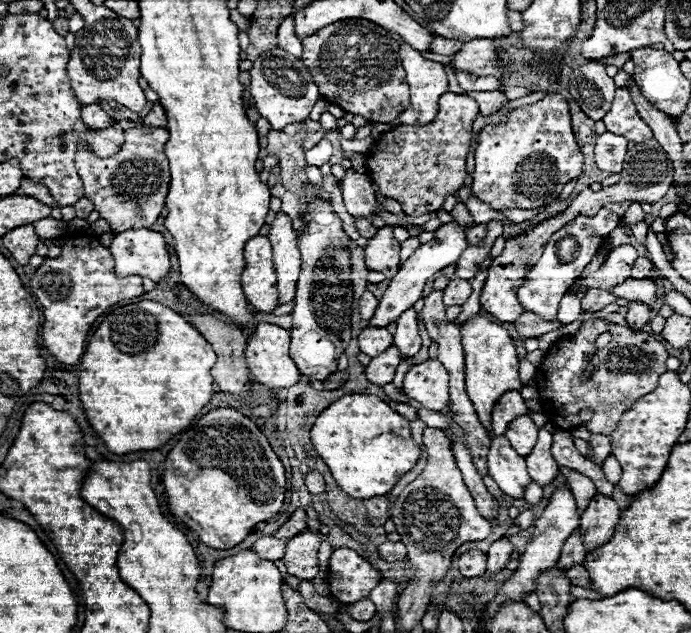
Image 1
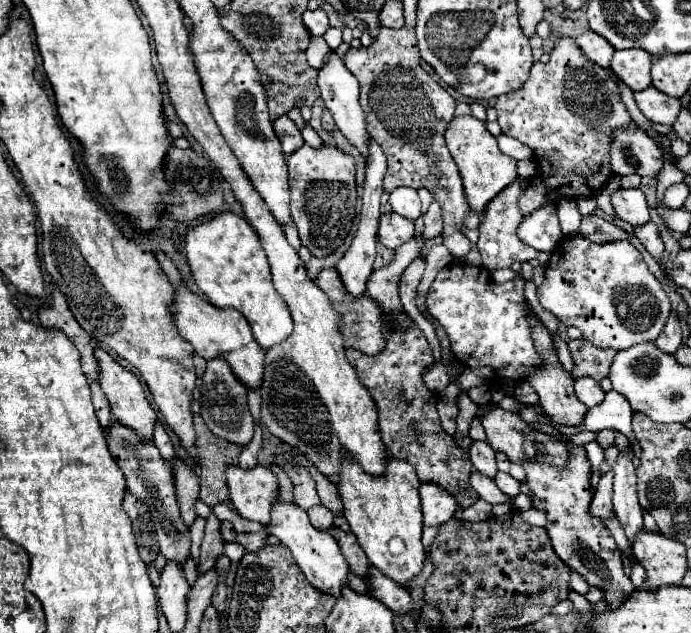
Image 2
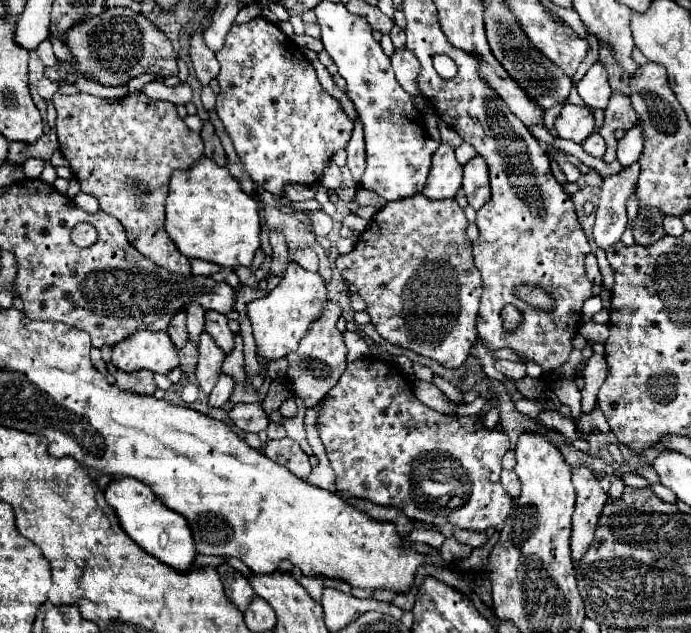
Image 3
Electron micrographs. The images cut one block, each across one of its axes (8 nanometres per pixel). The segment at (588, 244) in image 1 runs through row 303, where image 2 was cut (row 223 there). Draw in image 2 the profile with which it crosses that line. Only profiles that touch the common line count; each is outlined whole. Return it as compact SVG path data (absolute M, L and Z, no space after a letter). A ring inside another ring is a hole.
M542 204L534 212L526 214L518 226L518 238L530 248L550 254L562 238L556 206Z

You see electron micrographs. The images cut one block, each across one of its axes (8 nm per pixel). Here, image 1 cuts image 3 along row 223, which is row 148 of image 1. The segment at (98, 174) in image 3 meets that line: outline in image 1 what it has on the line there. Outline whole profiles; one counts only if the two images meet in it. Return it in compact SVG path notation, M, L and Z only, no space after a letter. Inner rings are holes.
M130 128L124 130L124 144L120 152L108 158L98 158L86 150L76 154L76 166L80 178L84 180L86 198L94 204L94 210L100 212L114 232L150 228L160 218L170 186L168 158L164 154L166 140L166 128Z

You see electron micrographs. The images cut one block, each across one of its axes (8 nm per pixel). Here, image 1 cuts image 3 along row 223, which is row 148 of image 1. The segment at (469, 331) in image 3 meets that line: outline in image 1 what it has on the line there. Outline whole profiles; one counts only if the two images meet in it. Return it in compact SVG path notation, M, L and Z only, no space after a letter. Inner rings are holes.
M454 92L442 94L440 110L432 124L428 124L428 126L396 126L390 132L382 134L372 144L372 148L366 154L368 174L380 186L380 192L384 196L394 198L402 204L402 208L408 216L424 216L424 214L436 212L438 208L442 208L444 198L448 194L454 194L454 190L458 190L464 184L466 154L468 154L468 146L470 146L472 122L476 120L476 116L478 116L476 100L462 96L462 94L454 94Z

